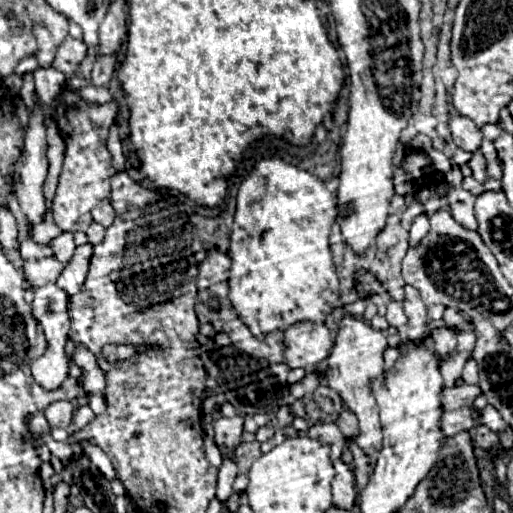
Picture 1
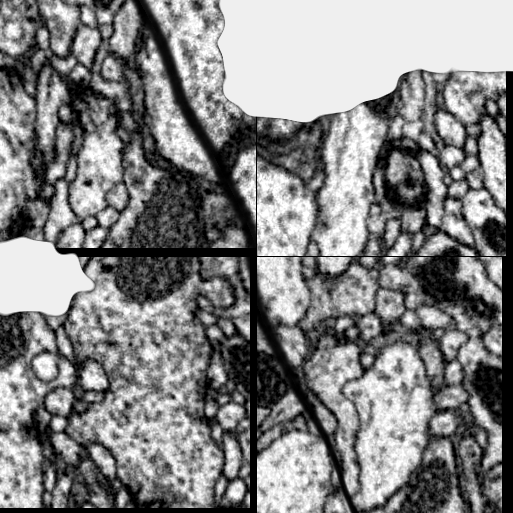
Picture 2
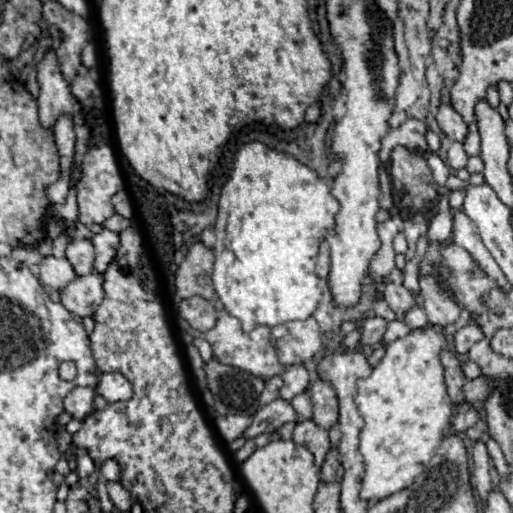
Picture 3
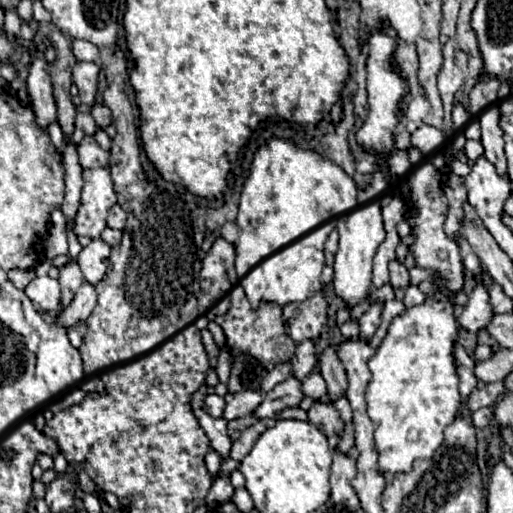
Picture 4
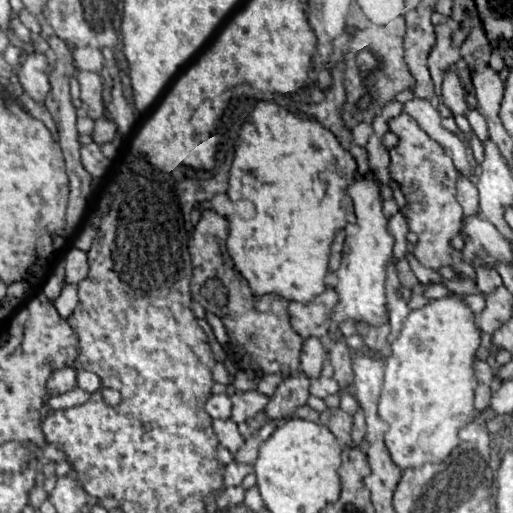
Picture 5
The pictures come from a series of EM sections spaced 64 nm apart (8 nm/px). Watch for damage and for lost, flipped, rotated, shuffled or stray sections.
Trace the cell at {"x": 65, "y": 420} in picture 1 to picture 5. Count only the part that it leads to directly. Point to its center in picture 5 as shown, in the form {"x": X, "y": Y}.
{"x": 65, "y": 381}

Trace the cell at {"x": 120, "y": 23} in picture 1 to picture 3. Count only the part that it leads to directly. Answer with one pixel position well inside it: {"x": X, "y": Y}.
{"x": 158, "y": 325}

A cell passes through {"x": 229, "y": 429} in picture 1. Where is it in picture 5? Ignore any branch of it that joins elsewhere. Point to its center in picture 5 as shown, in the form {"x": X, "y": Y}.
{"x": 219, "y": 406}

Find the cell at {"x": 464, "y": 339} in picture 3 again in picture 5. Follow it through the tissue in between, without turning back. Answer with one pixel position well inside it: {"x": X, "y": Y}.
{"x": 500, "y": 308}

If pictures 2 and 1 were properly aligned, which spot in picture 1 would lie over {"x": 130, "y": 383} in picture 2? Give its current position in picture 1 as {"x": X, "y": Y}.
{"x": 130, "y": 393}

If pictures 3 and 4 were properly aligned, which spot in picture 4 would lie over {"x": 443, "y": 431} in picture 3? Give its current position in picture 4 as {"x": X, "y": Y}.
{"x": 449, "y": 415}

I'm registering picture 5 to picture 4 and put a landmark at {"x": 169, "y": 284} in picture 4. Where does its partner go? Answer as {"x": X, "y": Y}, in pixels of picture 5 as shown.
{"x": 159, "y": 262}

